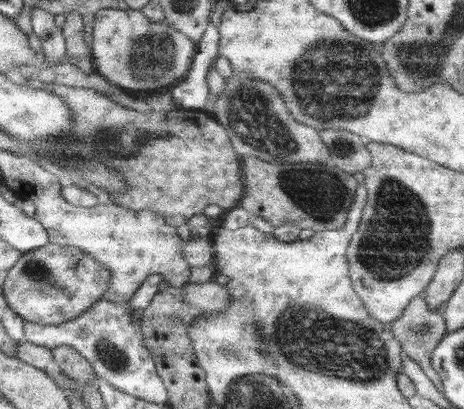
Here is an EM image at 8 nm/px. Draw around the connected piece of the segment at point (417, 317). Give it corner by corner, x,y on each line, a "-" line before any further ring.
424,292
413,297
408,307
404,309
402,317
390,322
387,326
392,335
398,340
402,347
402,353
413,359
422,368
422,371
432,380
432,383
443,391
443,383
436,370
432,367
431,359
434,348
440,343
440,340
448,332
441,311
432,311
426,301
424,301

